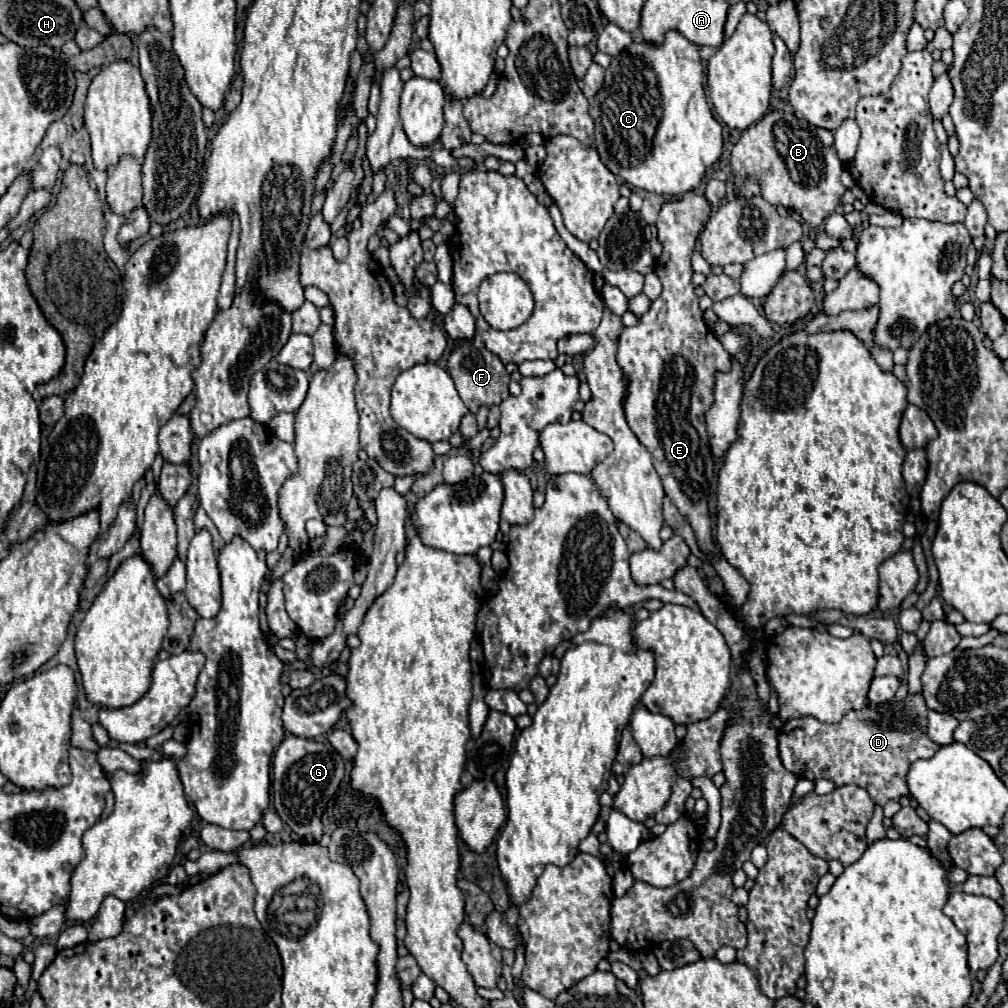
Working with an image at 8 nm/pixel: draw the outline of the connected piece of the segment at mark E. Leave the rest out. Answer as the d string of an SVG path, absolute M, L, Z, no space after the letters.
M695 191L663 203L657 219L663 253L655 263L663 293L651 303L649 311L641 315L639 325L625 327L619 337L617 361L629 381L629 395L625 399L627 423L637 439L649 449L667 497L689 521L701 553L711 563L715 543L707 513L707 497L715 477L715 459L709 447L705 413L713 405L715 373L727 373L731 369L731 357L705 325L699 297L691 281L691 253L709 213L709 201Z

